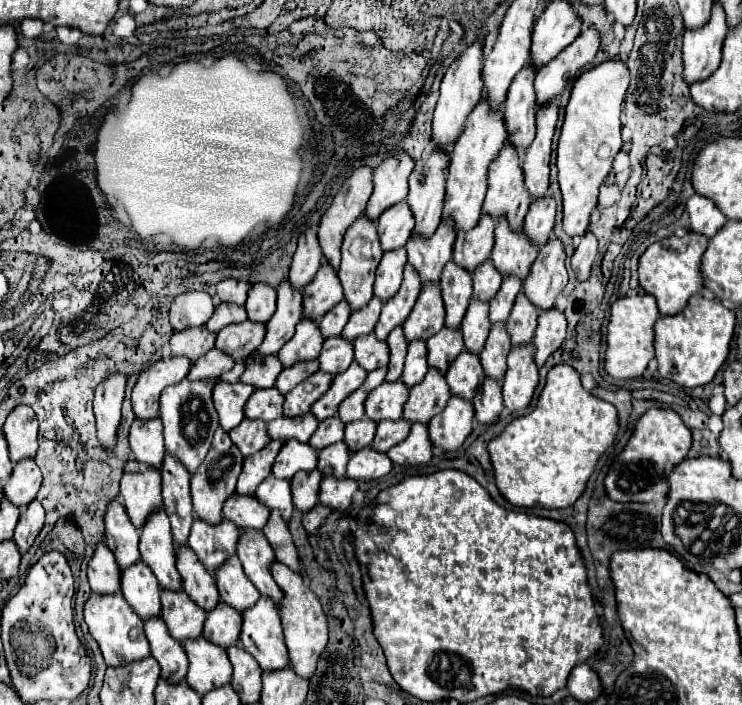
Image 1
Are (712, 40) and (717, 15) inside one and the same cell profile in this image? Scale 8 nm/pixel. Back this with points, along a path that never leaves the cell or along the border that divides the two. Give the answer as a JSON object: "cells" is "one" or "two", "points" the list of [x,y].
{"cells":"one","points":[[716,28]]}

